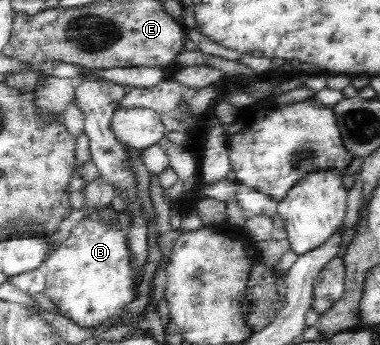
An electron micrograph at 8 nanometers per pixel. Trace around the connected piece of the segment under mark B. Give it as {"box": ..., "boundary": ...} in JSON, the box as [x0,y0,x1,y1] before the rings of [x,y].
{"box":[43,219,137,327],"boundary":[[[81,219],[70,231],[69,237],[46,257],[43,267],[46,270],[46,286],[43,291],[45,297],[51,303],[55,303],[58,313],[67,319],[71,319],[81,327],[93,327],[93,325],[107,323],[127,303],[131,303],[135,299],[135,295],[137,295],[137,293],[131,291],[133,265],[131,265],[129,238],[125,241],[125,231],[123,229],[109,229],[101,221]]]}

